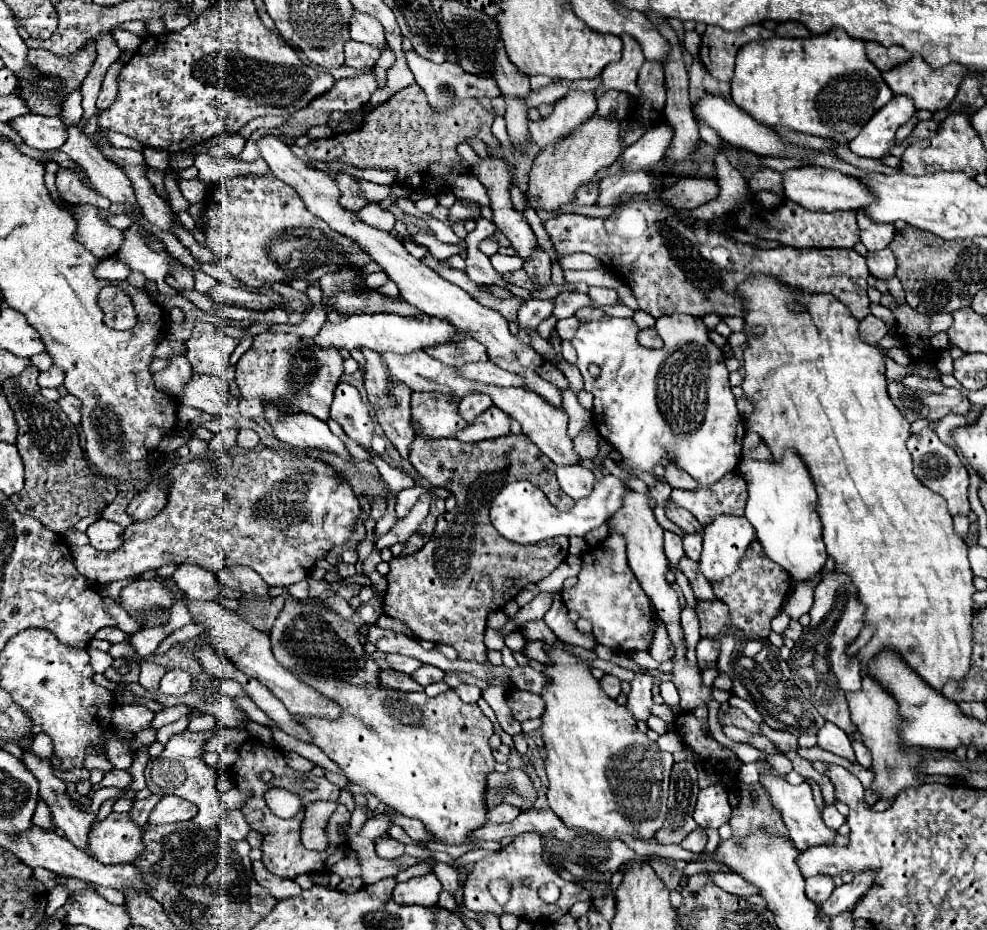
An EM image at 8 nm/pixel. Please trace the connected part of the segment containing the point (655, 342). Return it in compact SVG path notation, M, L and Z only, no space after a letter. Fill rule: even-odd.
M646 330L639 332L638 341L647 348L661 348L663 346L663 341L656 332L646 332Z

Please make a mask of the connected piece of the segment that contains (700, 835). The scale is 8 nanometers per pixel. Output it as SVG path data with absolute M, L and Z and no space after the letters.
M694 829L682 843L680 843L684 849L688 851L694 851L694 853L702 853L706 849L706 833L704 829Z

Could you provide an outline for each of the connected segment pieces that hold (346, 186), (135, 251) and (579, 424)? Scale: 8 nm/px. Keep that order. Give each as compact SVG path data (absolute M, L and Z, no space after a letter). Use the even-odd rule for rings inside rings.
M334 173L332 179L336 179L336 185L340 187L340 205L348 207L350 211L358 211L366 205L366 199L362 191L358 189L358 183L354 177L346 173Z
M126 231L126 239L124 239L120 251L116 253L116 257L122 259L124 263L128 263L130 269L142 271L146 275L146 279L152 279L156 283L162 283L170 271L170 263L178 261L168 253L156 253L156 251L148 249L144 239L140 239L140 235L136 235L132 231Z
M570 387L562 391L562 407L564 407L564 411L570 415L568 437L574 439L574 437L582 431L582 427L584 427L586 423L592 421L592 415L590 415L590 413L588 413L580 403L578 403L576 393L574 393Z

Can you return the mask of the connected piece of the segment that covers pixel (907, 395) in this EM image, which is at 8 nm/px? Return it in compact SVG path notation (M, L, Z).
M888 381L888 395L910 423L922 417L940 421L946 413L966 415L970 409L970 401L966 399L966 395L962 395L958 389L952 387L948 387L944 393L914 391L914 389L908 391L902 381Z

